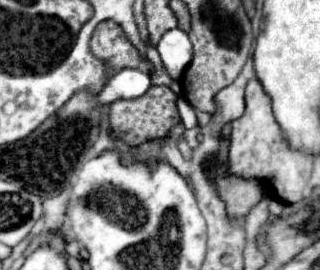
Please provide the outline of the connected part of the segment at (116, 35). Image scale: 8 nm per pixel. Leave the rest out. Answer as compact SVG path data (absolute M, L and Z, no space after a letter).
M105 20L97 26L97 30L93 34L93 40L91 40L91 48L99 58L107 60L109 76L115 74L121 68L127 68L127 66L139 68L143 72L153 70L151 62L139 58L139 52L125 38L123 30L111 20Z

